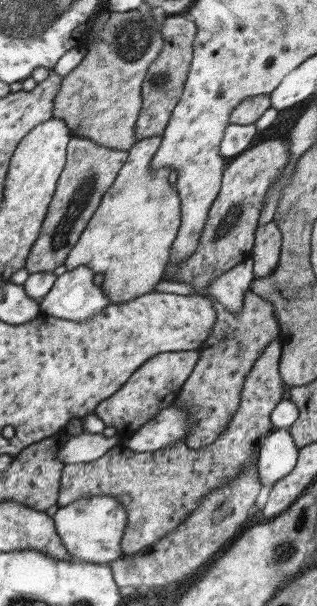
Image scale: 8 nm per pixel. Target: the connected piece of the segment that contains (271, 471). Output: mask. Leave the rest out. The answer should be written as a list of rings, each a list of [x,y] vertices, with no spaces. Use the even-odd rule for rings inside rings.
[[[290,428],[275,429],[264,437],[258,455],[261,485],[270,485],[286,477],[297,463],[299,449]]]

